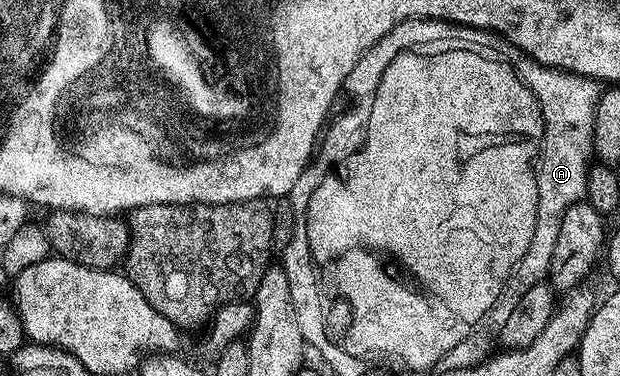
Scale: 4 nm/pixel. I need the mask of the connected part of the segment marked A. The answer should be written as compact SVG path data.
M406 19L395 25L387 35L380 37L380 41L376 41L372 49L362 54L360 61L356 61L352 76L353 83L355 82L354 100L335 123L333 120L325 128L324 138L316 151L316 159L322 163L337 164L358 150L359 140L366 130L366 118L372 109L370 94L378 86L380 77L384 77L384 69L388 69L388 65L392 65L392 61L396 61L396 57L403 51L424 49L427 48L424 47L426 45L447 45L452 49L480 51L510 64L522 84L534 94L538 108L542 110L542 139L538 143L538 153L534 160L536 230L532 232L532 242L529 243L524 257L520 257L516 269L512 269L501 297L485 318L487 324L491 323L494 329L500 329L508 321L508 317L512 317L516 301L520 301L520 297L528 293L534 283L541 283L549 276L552 253L556 250L556 237L560 237L560 221L564 221L564 213L568 213L572 205L581 203L586 198L586 154L589 156L594 148L594 114L600 87L595 80L587 79L585 75L572 75L566 71L555 71L552 67L541 67L535 59L529 59L520 49L505 42L493 31L461 27L442 20Z

